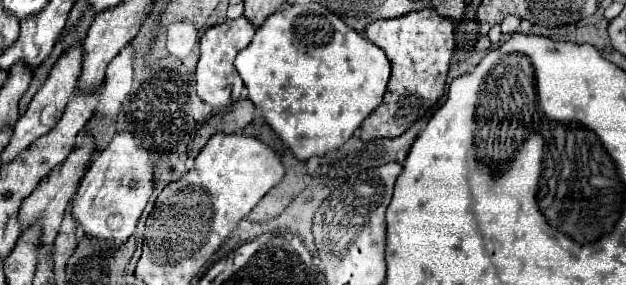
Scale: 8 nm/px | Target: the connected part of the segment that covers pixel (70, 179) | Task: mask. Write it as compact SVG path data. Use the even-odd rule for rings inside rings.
M86 137L86 141L68 155L64 165L56 173L52 173L46 181L42 181L34 189L34 193L30 197L26 197L22 201L22 207L18 211L18 223L20 223L22 231L26 231L32 225L38 225L40 227L40 245L42 247L50 247L54 243L54 239L58 235L58 229L60 229L60 223L62 223L62 217L64 217L64 209L66 209L70 197L78 189L78 183L80 183L80 179L84 175L84 169L86 169L88 161L90 161L92 151L94 151L94 141L90 137Z

